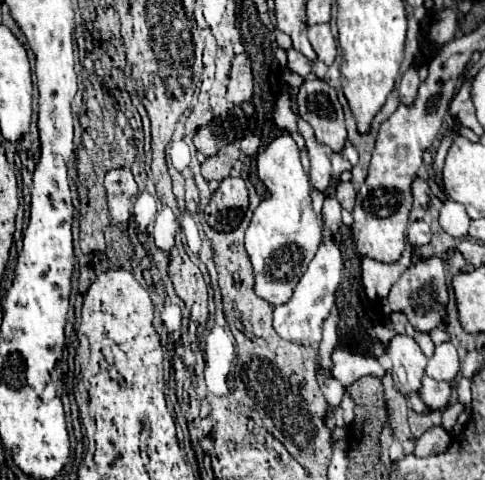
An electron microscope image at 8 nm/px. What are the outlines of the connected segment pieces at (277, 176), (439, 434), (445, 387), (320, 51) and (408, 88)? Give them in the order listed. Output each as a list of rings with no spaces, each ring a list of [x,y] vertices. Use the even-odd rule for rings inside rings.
[[[289,133],[273,139],[263,153],[257,155],[257,171],[259,179],[267,185],[269,199],[263,199],[253,213],[253,219],[245,231],[245,249],[251,257],[255,271],[255,293],[269,301],[271,305],[281,305],[289,301],[293,287],[297,285],[301,273],[305,273],[309,261],[313,259],[319,243],[321,243],[321,227],[319,219],[311,207],[311,181],[299,161],[299,147]]]
[[[441,425],[427,429],[417,441],[415,441],[415,455],[427,457],[433,453],[443,453],[451,445],[451,433],[445,431]]]
[[[423,377],[423,389],[419,397],[425,401],[425,405],[431,407],[431,411],[445,409],[451,399],[451,385],[447,381],[435,381],[431,377]]]
[[[321,23],[321,25],[311,25],[309,27],[309,33],[307,33],[317,57],[325,63],[325,65],[331,65],[335,61],[335,55],[337,55],[337,43],[331,35],[331,29],[329,29],[329,23]]]
[[[409,67],[401,79],[401,85],[399,85],[399,93],[401,93],[401,103],[409,105],[415,101],[417,97],[417,89],[419,89],[419,75],[417,75],[417,69],[415,67]]]

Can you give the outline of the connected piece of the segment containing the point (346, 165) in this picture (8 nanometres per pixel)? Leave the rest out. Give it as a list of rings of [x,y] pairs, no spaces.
[[[333,153],[331,155],[331,164],[332,164],[332,176],[333,178],[338,178],[341,173],[345,170],[351,170],[352,165],[349,161],[345,160],[340,154]]]

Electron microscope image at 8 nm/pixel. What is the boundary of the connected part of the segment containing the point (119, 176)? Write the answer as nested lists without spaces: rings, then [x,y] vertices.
[[[113,169],[105,175],[109,213],[117,223],[127,223],[137,197],[137,183],[129,169]]]

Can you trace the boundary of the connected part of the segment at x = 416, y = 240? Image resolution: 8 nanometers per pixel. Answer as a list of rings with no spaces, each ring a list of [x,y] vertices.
[[[419,219],[419,221],[413,221],[407,229],[407,239],[411,245],[427,245],[431,241],[431,227],[427,221]]]

